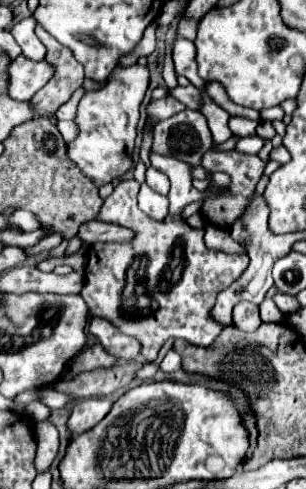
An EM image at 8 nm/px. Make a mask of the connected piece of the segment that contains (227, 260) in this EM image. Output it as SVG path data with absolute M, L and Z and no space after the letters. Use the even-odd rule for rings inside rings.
M150 155L151 165L164 172L170 181L169 214L163 221L153 221L137 207L139 185L133 179L117 183L115 191L105 199L96 220L115 223L135 231L135 237L125 243L97 243L87 249L87 267L85 267L85 285L81 295L89 305L91 317L103 317L111 321L125 335L133 335L141 341L141 355L153 363L159 355L159 349L169 337L185 339L193 345L209 347L225 325L217 323L211 317L211 307L219 291L227 289L239 275L247 269L245 253L225 253L207 249L203 243L203 231L191 229L180 216L183 207L191 201L203 199L193 187L191 165L183 163L170 155ZM129 271L141 273L137 279L137 301L145 299L145 307L129 307L125 303L125 285Z

